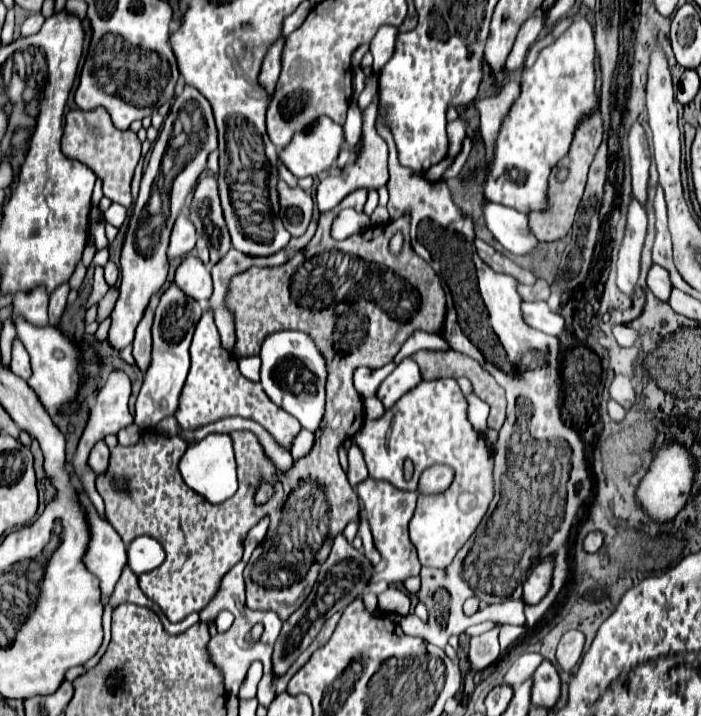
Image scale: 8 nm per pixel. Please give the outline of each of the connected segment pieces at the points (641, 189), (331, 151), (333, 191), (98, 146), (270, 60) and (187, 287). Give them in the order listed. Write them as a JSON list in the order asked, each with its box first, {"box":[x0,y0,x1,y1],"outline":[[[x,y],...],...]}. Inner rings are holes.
[{"box":[629,123,649,205],"outline":[[[639,123],[631,127],[629,133],[629,155],[631,155],[631,175],[633,175],[633,197],[645,205],[649,201],[647,185],[649,185],[649,145],[645,139],[645,131]]]},{"box":[281,117,345,177],"outline":[[[321,117],[309,133],[297,133],[291,145],[281,151],[281,161],[295,177],[317,177],[321,171],[329,171],[345,145],[343,127]]]},{"box":[317,103,389,213],"outline":[[[371,103],[367,107],[367,111],[363,113],[363,149],[361,149],[361,155],[355,161],[351,161],[345,169],[335,169],[335,171],[331,171],[329,177],[321,179],[321,183],[317,187],[317,207],[321,213],[335,209],[349,193],[353,193],[357,189],[379,189],[389,179],[387,143],[375,131],[375,117],[377,117],[377,105]]]},{"box":[63,107,141,207],"outline":[[[97,107],[91,111],[83,111],[83,109],[69,111],[65,117],[63,153],[87,165],[97,175],[97,179],[103,181],[105,197],[109,197],[111,201],[123,207],[131,207],[131,179],[137,161],[141,157],[141,141],[137,139],[137,133],[133,133],[131,129],[125,131],[117,129],[107,109]]]},{"box":[259,37,285,97],"outline":[[[279,37],[271,45],[269,53],[265,55],[265,61],[263,61],[263,67],[261,67],[259,81],[265,85],[265,89],[269,89],[269,97],[273,95],[275,83],[277,83],[279,73],[281,73],[281,53],[283,53],[283,47],[285,47],[285,37]]]},{"box":[175,257,213,303],"outline":[[[185,257],[183,263],[179,265],[177,273],[175,273],[175,283],[181,287],[181,291],[199,301],[199,303],[207,303],[209,297],[213,295],[213,281],[211,281],[211,273],[209,269],[201,263],[201,259],[197,257]]]}]

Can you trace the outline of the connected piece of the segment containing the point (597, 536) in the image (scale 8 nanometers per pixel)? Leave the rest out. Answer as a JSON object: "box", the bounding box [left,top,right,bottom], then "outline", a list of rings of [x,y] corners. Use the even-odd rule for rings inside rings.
{"box":[585,531,603,553],"outline":[[[593,531],[585,537],[585,551],[587,553],[595,553],[603,547],[603,533],[601,531]]]}

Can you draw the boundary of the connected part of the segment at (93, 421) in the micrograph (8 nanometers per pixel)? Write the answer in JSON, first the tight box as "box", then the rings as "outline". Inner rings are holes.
{"box":[73,369,133,521],"outline":[[[113,369],[113,373],[109,375],[105,387],[103,387],[103,389],[99,391],[99,395],[97,395],[97,403],[91,407],[91,415],[89,415],[87,427],[85,427],[83,437],[81,437],[81,441],[79,441],[77,453],[73,455],[73,467],[75,467],[75,471],[77,471],[79,479],[81,479],[81,485],[83,485],[85,493],[89,495],[93,507],[97,509],[97,513],[99,513],[99,517],[101,517],[103,521],[107,519],[107,517],[105,517],[105,505],[103,505],[101,495],[99,495],[97,489],[95,489],[95,475],[93,475],[93,471],[87,467],[87,457],[89,457],[91,447],[93,447],[97,441],[105,439],[105,437],[111,435],[111,433],[117,433],[121,427],[127,427],[129,423],[133,423],[133,415],[131,415],[129,409],[127,409],[129,397],[131,397],[131,379],[129,379],[129,375],[127,375],[123,369]]]}

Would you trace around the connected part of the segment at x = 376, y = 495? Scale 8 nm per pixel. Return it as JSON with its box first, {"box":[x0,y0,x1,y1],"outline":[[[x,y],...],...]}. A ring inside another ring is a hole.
{"box":[355,477,419,585],"outline":[[[367,477],[365,481],[361,481],[355,487],[359,499],[363,501],[365,507],[365,515],[367,521],[371,525],[371,533],[375,539],[375,547],[381,553],[381,561],[374,567],[374,572],[370,581],[370,585],[379,582],[383,575],[393,573],[393,581],[403,581],[405,577],[413,577],[419,575],[419,559],[417,559],[417,551],[413,549],[413,543],[409,541],[408,524],[411,520],[414,510],[415,501],[417,501],[417,493],[411,491],[399,491],[397,487],[389,485],[389,481],[379,481],[373,477]]]}

